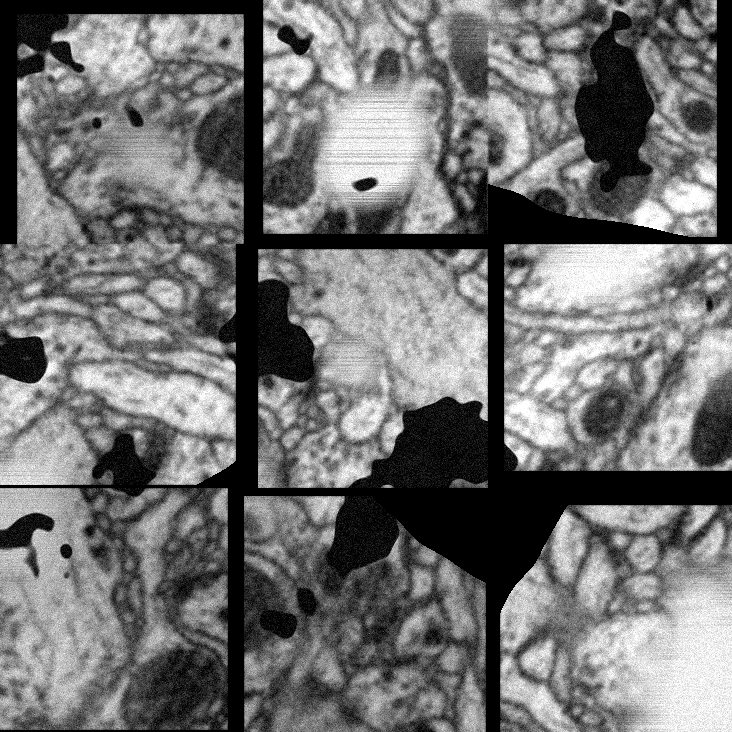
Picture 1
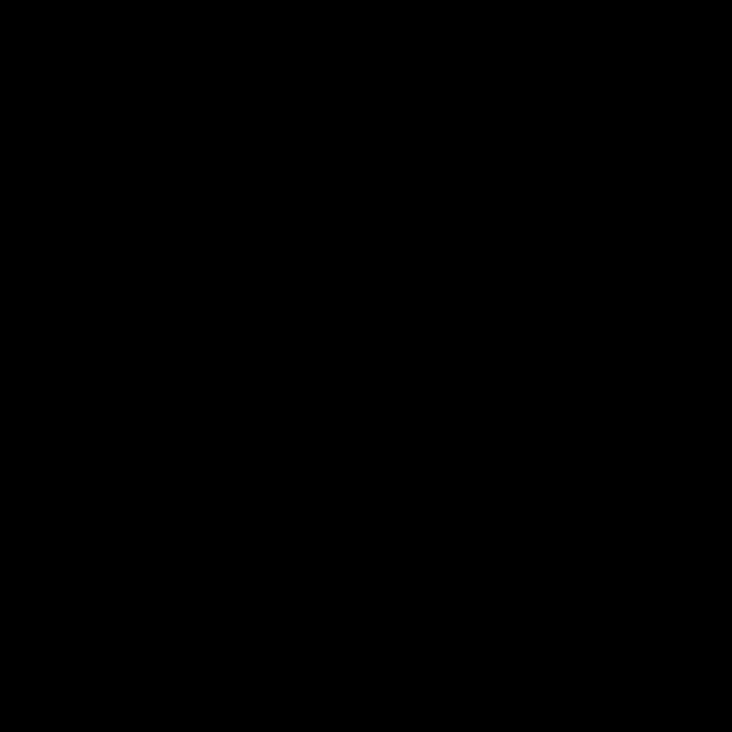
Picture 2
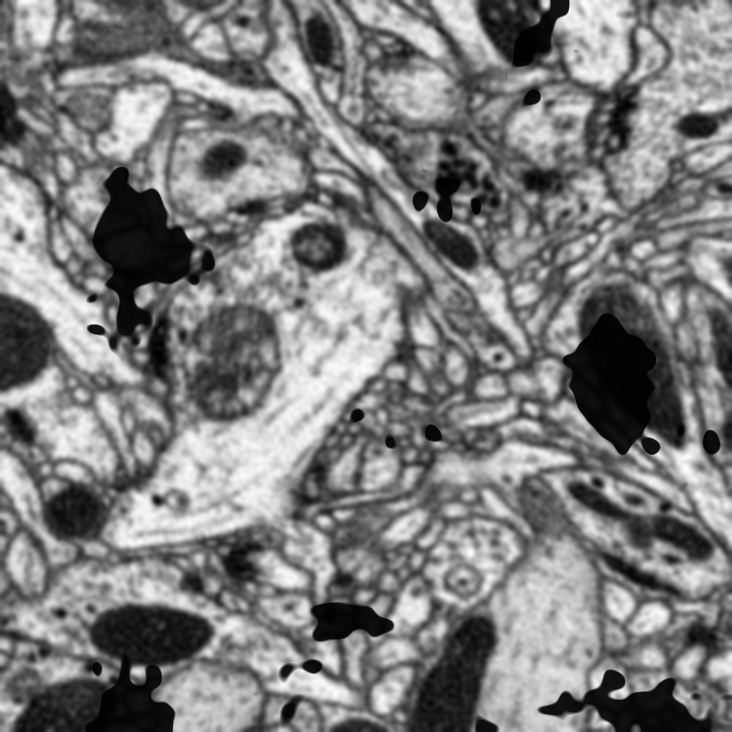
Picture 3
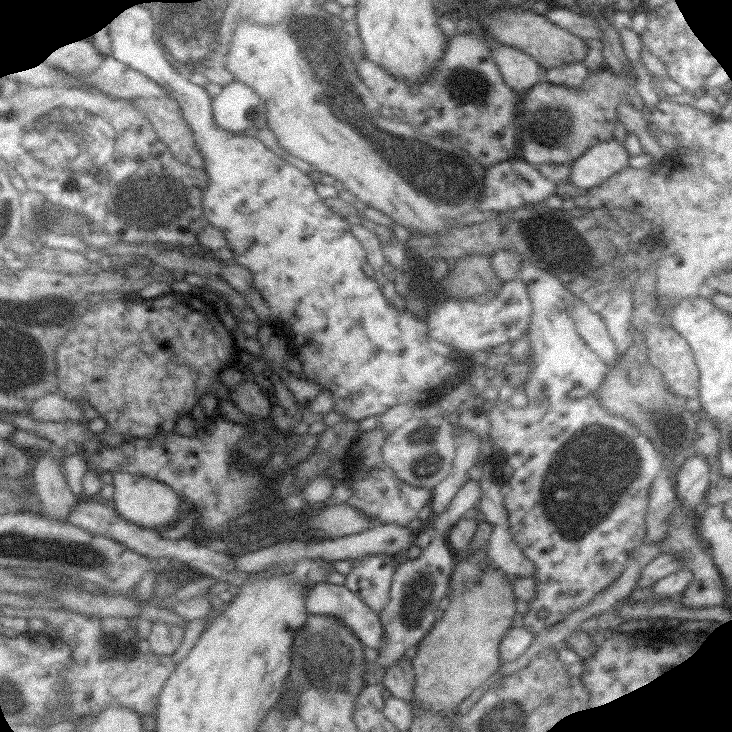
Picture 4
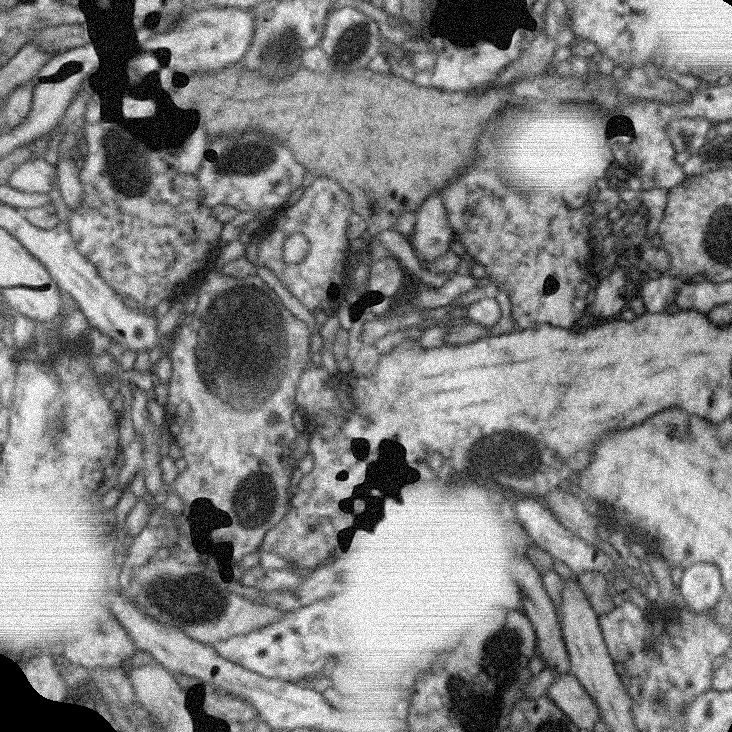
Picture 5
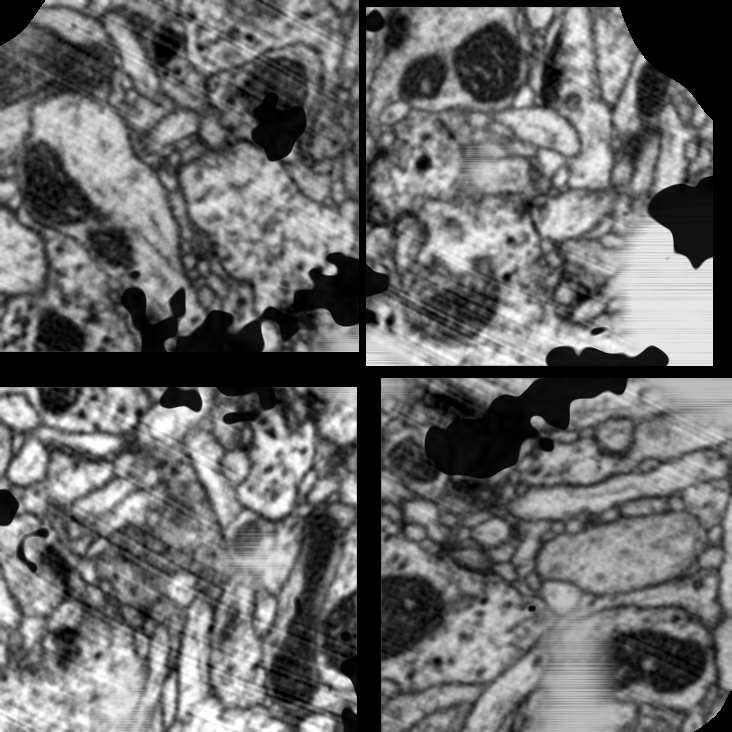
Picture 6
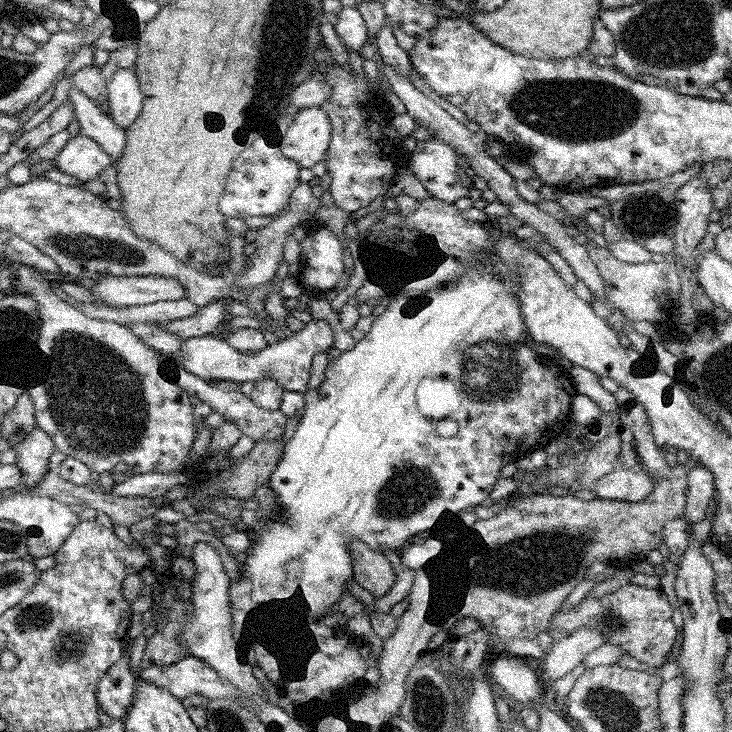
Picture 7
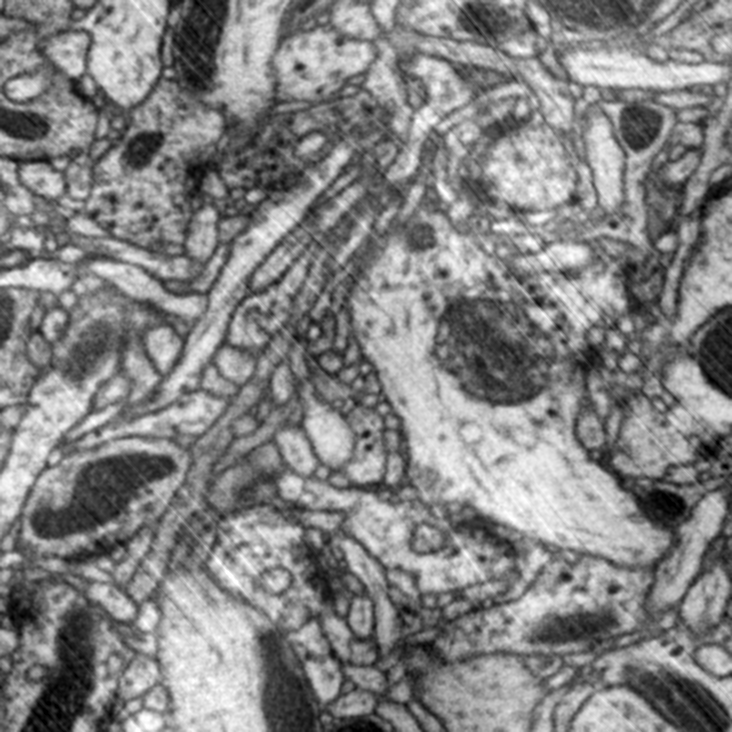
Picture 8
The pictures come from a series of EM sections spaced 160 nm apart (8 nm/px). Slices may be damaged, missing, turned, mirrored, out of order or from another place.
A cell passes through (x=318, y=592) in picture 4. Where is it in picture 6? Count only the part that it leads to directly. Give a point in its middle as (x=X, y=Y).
(x=615, y=436)

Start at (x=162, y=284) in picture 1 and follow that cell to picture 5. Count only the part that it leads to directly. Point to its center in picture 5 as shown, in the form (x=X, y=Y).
(x=35, y=176)

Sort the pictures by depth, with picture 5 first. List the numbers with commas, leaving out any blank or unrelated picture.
5, 1, 7, 3, 8, 6, 4

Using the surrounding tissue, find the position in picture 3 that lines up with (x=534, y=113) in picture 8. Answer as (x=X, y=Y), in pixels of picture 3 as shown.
(x=202, y=120)

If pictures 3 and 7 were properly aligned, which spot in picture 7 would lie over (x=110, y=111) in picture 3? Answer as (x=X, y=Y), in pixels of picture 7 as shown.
(x=626, y=614)

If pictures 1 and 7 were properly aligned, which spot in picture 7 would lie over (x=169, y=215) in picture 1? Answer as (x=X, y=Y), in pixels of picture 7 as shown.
(x=209, y=425)

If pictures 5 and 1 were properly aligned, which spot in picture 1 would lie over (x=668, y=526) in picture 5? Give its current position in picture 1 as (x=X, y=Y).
(x=588, y=678)

